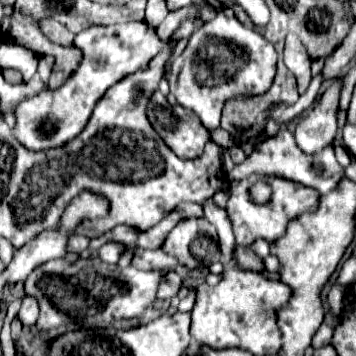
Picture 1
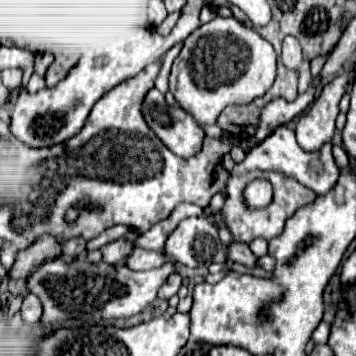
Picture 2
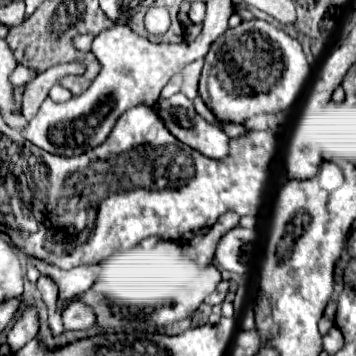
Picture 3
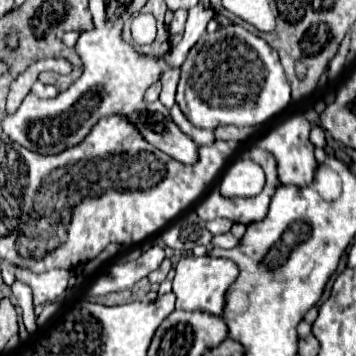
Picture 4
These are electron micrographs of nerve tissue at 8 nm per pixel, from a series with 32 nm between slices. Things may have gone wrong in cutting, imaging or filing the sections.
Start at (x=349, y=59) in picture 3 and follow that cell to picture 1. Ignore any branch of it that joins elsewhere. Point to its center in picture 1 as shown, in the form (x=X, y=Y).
(x=318, y=131)

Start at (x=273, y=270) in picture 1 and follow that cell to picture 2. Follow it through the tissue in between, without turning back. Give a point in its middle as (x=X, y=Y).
(x=266, y=265)

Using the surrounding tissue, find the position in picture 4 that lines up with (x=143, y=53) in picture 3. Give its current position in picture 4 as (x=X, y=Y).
(x=129, y=60)

